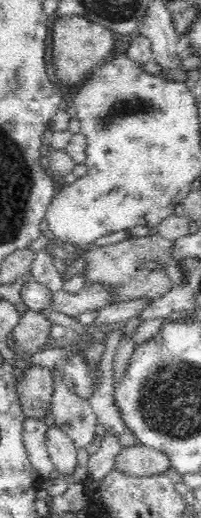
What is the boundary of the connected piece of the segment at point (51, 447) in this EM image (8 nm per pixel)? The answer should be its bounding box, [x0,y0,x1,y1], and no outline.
[46,427,78,476]

